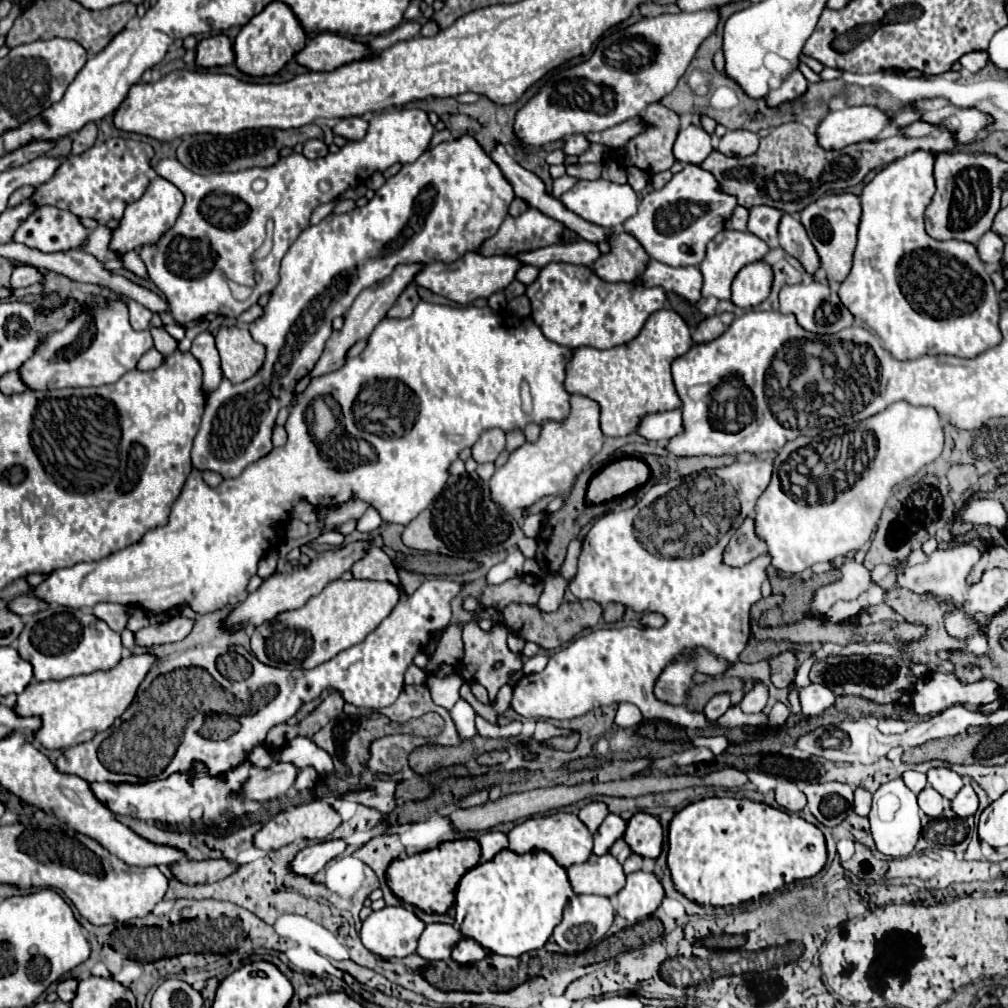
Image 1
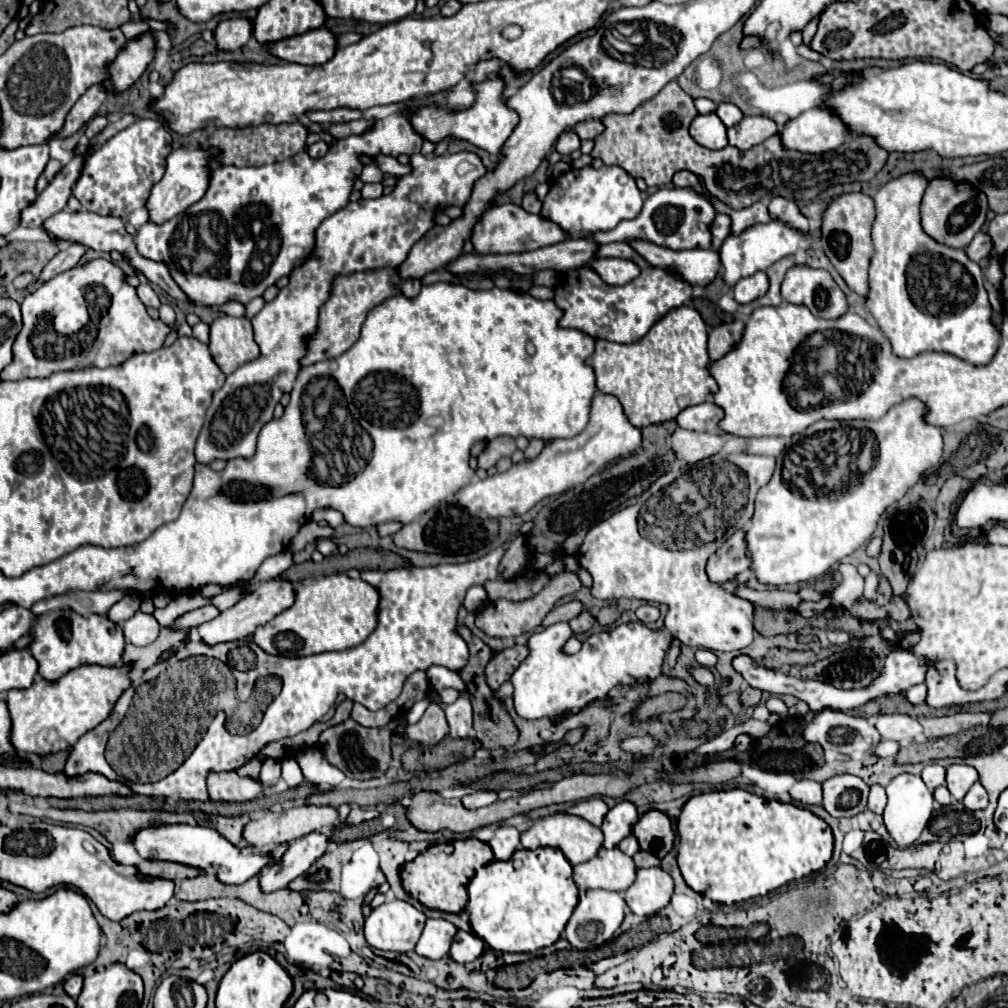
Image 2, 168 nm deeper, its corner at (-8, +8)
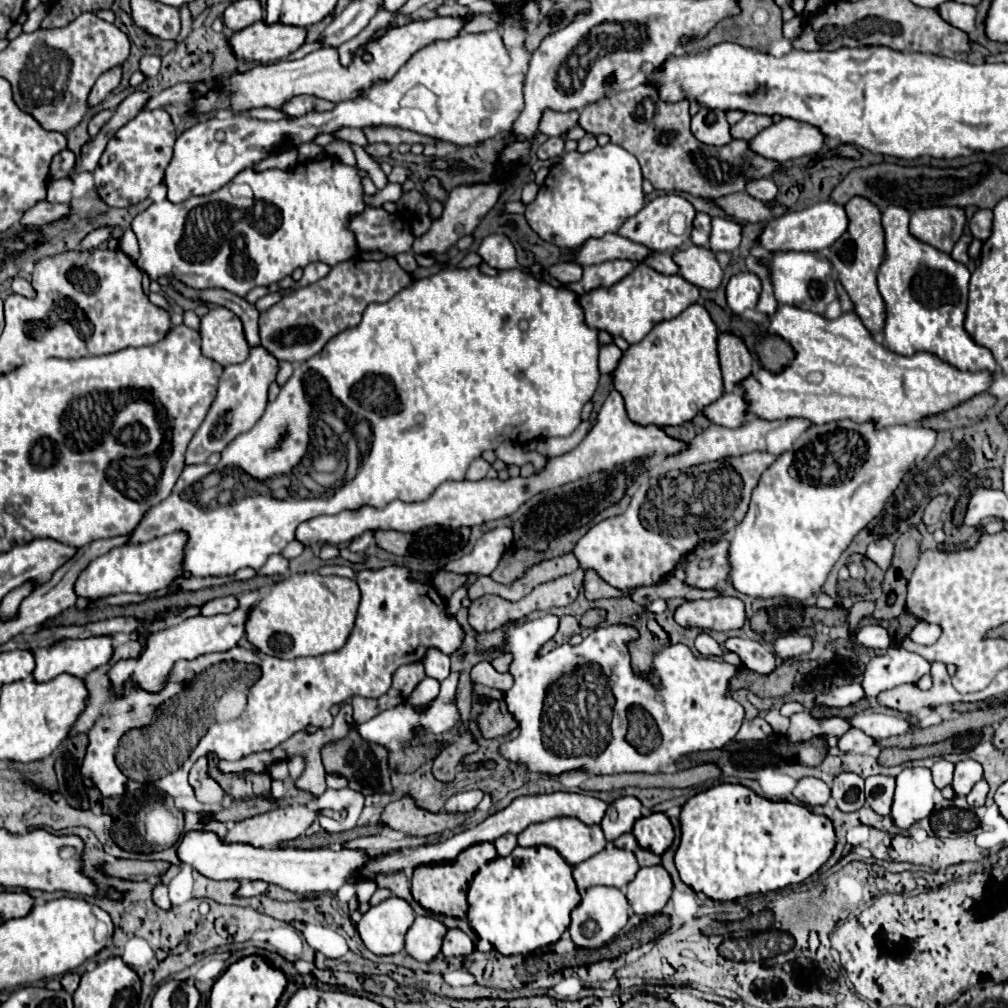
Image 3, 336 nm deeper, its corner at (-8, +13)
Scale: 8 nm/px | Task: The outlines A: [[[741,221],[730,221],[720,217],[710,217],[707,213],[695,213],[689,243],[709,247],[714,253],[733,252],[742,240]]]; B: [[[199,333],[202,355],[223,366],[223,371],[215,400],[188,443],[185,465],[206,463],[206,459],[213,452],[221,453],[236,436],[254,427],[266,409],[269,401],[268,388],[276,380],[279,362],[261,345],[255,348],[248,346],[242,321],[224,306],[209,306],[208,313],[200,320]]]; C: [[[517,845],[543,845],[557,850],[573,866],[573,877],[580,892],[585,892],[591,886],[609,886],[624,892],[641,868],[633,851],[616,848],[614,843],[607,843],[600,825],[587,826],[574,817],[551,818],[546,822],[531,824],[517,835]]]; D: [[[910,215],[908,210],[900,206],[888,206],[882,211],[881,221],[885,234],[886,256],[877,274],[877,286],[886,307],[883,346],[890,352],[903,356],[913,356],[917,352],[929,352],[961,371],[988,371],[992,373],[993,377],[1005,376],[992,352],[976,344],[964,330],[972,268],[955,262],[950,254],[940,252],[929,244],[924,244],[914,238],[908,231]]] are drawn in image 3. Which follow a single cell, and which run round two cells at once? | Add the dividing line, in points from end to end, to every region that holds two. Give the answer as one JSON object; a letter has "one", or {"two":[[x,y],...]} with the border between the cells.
{"A":{"two":[[711,217],[710,232],[708,246]]},"B":{"two":[[251,348],[248,355],[242,361],[223,367]]},"C":{"two":[[607,843],[602,849],[573,867]]},"D":"one"}

